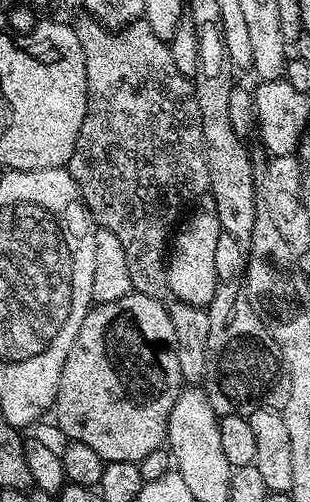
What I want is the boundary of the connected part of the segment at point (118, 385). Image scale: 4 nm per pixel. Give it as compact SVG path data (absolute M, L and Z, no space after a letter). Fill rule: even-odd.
M129 292L124 298L119 298L116 302L104 302L94 304L89 314L80 322L80 334L76 334L76 342L72 342L72 350L68 350L68 358L64 358L64 370L60 374L60 386L58 387L58 397L54 399L52 409L53 419L58 425L58 429L66 435L67 440L84 442L84 446L89 446L100 454L100 458L107 462L132 462L138 464L146 460L161 444L167 439L166 431L170 425L170 415L172 406L176 406L176 398L184 390L182 371L180 370L180 358L178 357L178 343L176 342L176 330L172 330L172 318L169 307L157 296L145 296L139 292Z

